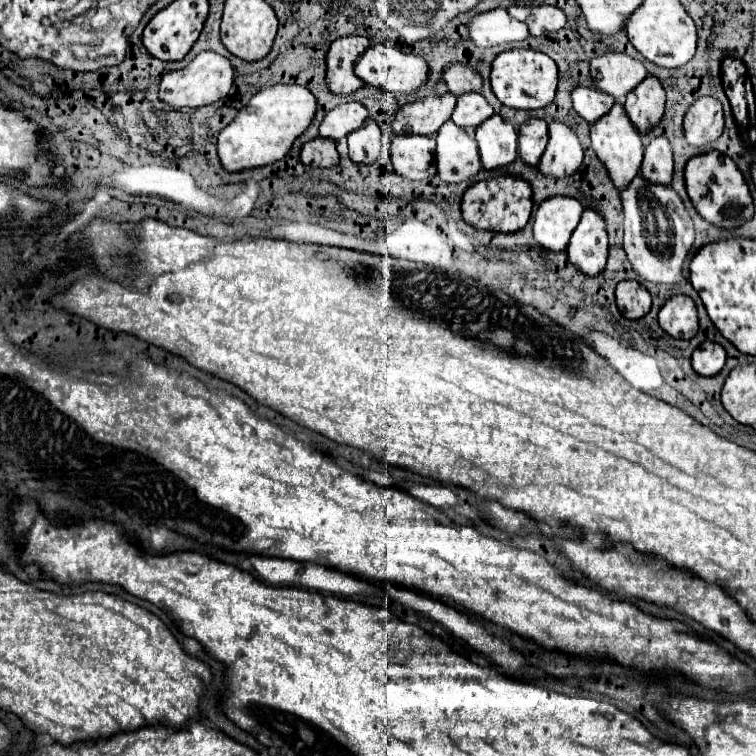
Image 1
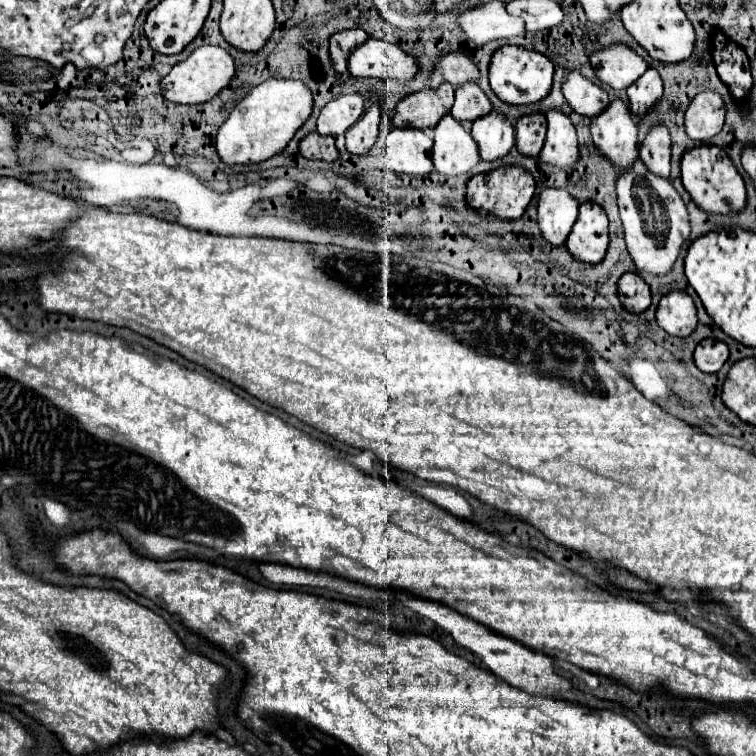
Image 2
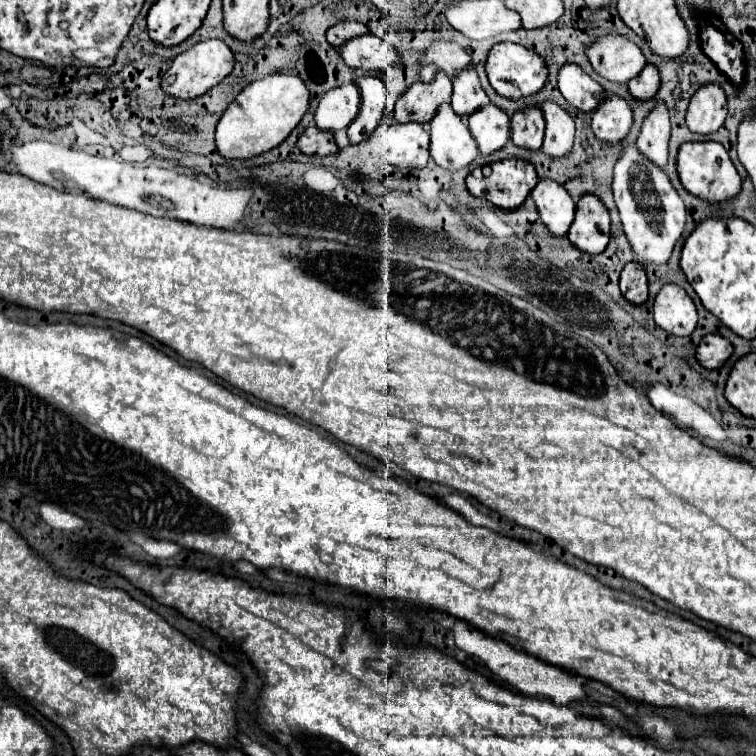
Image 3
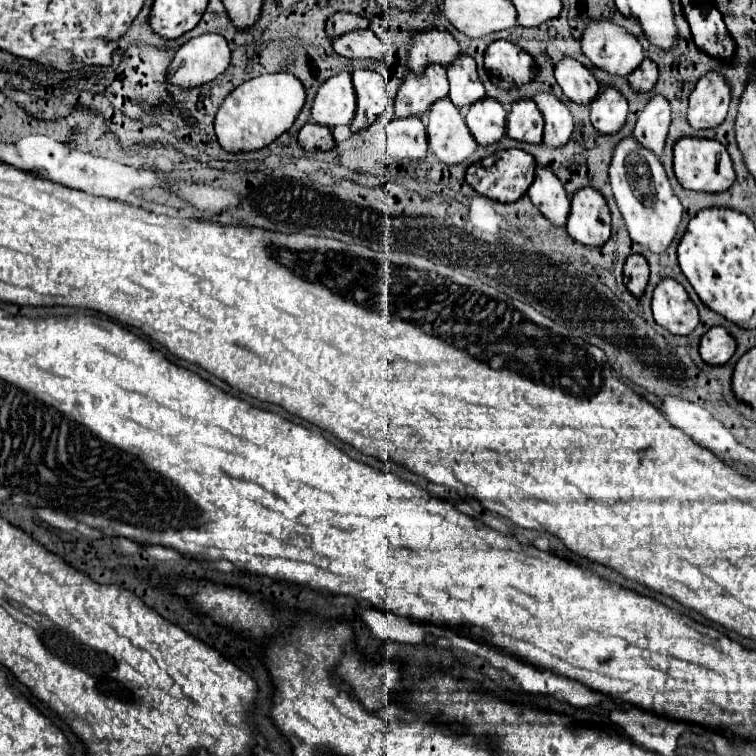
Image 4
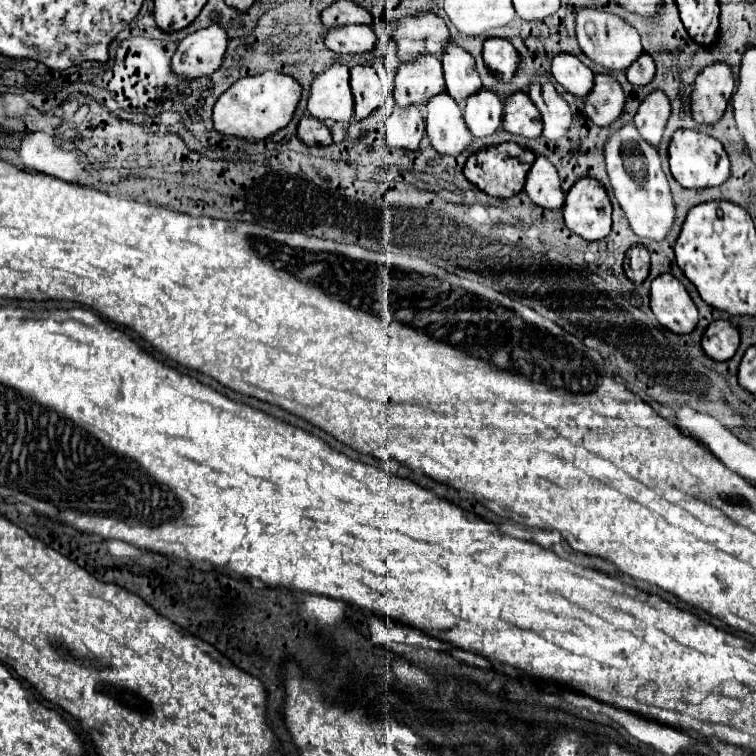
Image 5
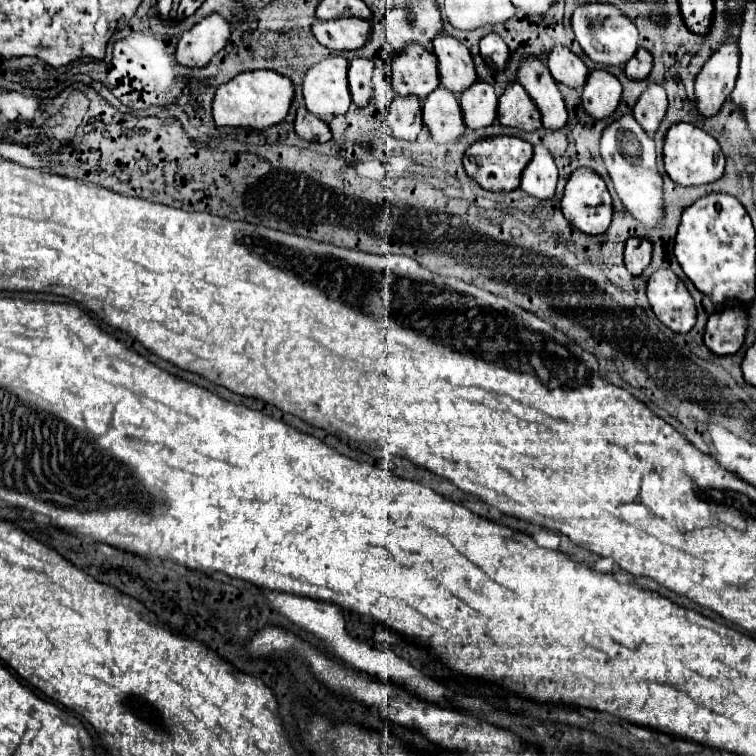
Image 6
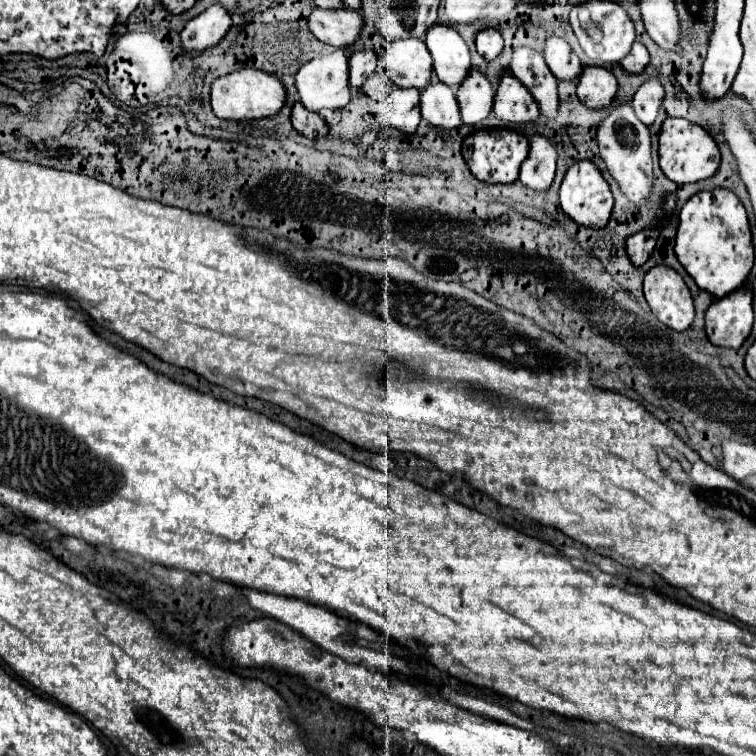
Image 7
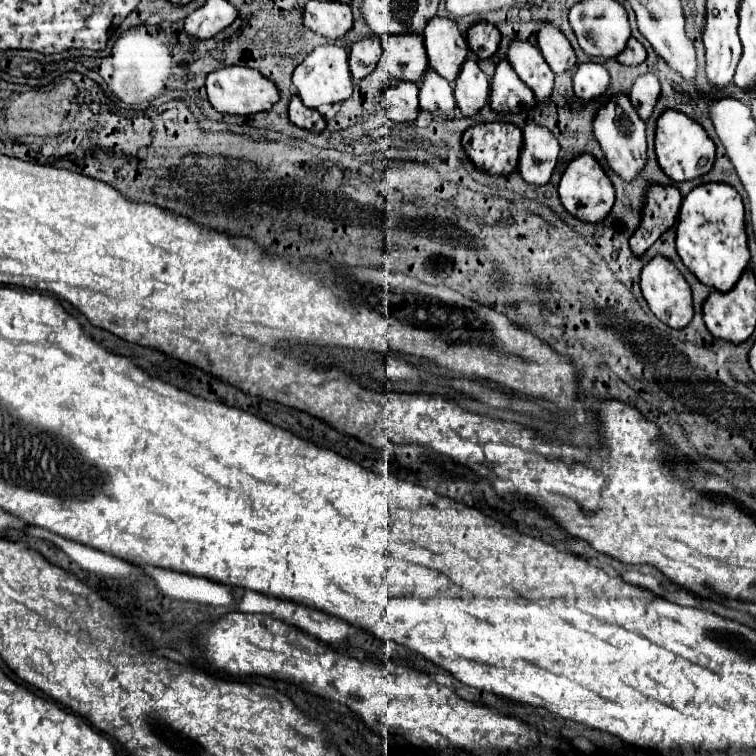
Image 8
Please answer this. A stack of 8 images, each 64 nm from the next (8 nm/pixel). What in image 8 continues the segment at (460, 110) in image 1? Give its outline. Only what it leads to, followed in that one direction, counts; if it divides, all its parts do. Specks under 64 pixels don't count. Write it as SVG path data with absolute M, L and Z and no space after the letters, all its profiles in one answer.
M434 16L432 20L428 20L422 36L430 68L452 84L460 72L462 62L466 60L466 48L468 48L456 22L452 18Z

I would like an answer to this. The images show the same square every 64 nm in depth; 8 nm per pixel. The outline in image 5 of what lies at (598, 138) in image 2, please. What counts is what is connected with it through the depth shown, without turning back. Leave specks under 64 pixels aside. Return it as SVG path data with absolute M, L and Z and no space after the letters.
M596 74L592 92L584 98L586 114L596 126L610 126L624 108L620 82L610 74Z

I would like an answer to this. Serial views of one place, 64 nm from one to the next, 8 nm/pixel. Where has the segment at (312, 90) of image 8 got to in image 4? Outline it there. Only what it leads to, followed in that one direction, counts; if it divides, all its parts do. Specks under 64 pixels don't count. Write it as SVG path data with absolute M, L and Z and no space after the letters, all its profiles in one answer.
M338 72L330 76L324 84L320 84L314 102L312 102L312 118L324 126L350 124L356 110L356 94L352 88L350 72Z

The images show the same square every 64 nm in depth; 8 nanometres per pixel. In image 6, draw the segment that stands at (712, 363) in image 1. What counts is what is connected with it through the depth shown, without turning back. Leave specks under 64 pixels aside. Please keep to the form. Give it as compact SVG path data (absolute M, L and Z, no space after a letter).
M730 300L724 304L724 310L714 312L708 318L704 342L714 354L736 354L744 344L746 330L746 306L740 306L736 300Z

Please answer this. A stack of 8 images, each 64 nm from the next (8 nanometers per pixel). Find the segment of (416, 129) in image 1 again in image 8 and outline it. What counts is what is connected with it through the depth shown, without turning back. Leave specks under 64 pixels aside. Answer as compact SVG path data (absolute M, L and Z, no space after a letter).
M408 32L408 36L382 36L382 60L380 64L390 72L392 78L420 82L426 68L428 56L424 52L424 40L420 34Z

